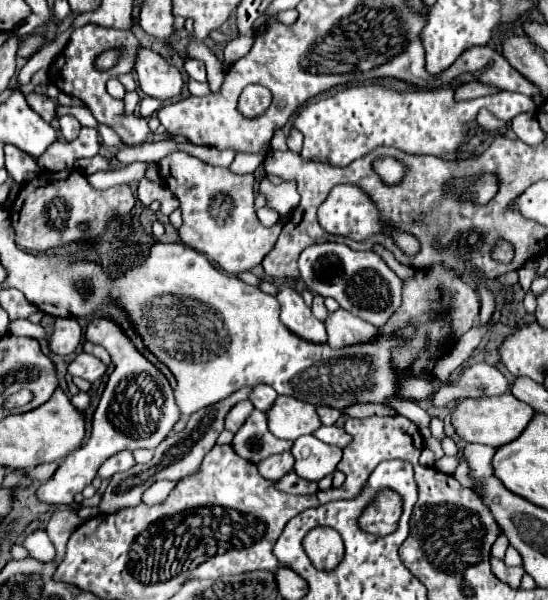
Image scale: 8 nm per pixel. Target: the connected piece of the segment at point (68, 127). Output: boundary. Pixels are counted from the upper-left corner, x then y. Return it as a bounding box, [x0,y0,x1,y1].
[59,115,81,141]

